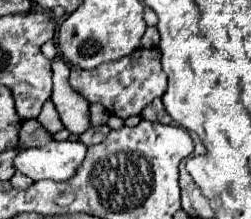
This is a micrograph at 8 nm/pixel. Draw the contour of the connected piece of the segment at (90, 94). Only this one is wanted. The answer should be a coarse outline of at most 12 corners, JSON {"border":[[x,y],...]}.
{"border":[[158,48],[94,70],[70,86],[108,114],[140,114],[166,90]]}

